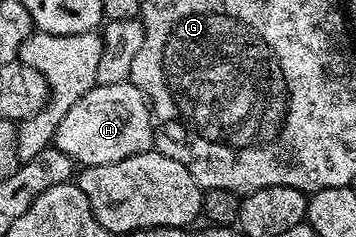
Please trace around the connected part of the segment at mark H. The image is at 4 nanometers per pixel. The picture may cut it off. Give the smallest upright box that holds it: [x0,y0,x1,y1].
[53,81,135,168]

